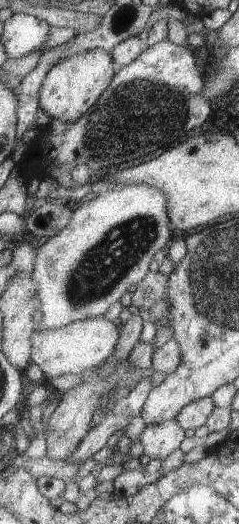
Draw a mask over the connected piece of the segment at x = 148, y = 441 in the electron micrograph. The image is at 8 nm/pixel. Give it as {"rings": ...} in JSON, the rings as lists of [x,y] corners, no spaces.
{"rings":[[[177,419],[166,420],[160,424],[146,426],[139,439],[144,445],[144,454],[151,461],[160,459],[165,461],[172,452],[176,452],[186,440],[186,432],[178,424]]]}

